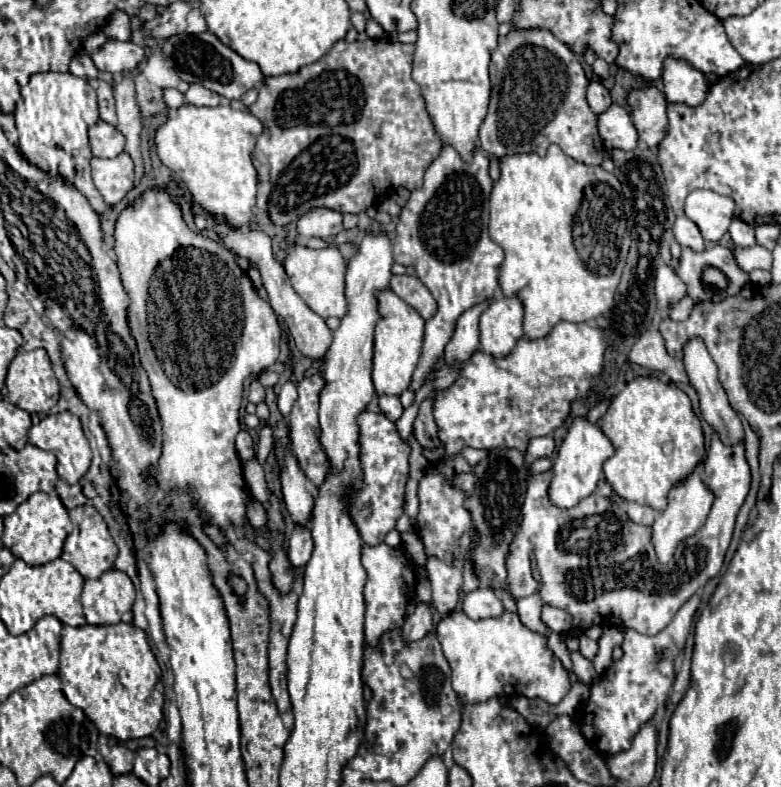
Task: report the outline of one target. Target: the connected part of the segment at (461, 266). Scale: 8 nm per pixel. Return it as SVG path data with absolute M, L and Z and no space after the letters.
M444 143L440 155L426 169L422 187L410 193L400 213L394 237L394 259L404 267L412 265L416 277L430 289L438 303L436 315L426 321L424 347L412 377L412 391L422 387L426 375L444 353L454 333L456 319L476 303L490 299L498 287L504 251L488 237L488 199L492 185L488 157L484 157L480 149L474 149L472 161L466 163L448 143Z

